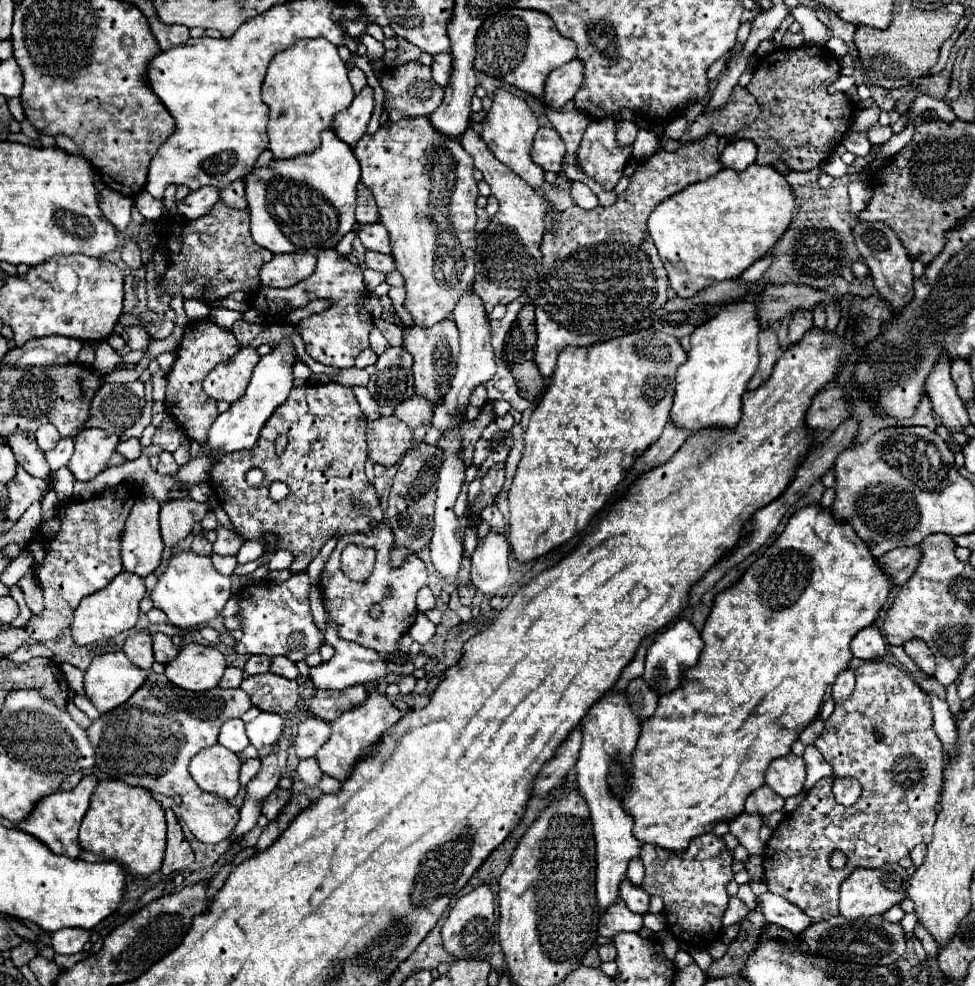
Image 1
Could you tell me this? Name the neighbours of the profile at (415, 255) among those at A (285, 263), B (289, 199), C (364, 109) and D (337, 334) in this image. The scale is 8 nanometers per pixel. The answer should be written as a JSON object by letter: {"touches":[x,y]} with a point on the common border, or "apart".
{"A":"apart","B":{"touches":[358,162]},"C":{"touches":[358,139]},"D":"apart"}

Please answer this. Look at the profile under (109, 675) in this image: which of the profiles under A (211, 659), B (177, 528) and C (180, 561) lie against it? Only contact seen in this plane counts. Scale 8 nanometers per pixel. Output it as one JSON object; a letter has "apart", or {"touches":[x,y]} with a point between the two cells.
{"A":"apart","B":"apart","C":"apart"}

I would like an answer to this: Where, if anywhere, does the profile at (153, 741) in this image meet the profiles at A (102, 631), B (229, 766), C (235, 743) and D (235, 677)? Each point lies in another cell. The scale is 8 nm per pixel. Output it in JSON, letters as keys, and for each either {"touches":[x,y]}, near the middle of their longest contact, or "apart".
{"A":"apart","B":{"touches":[196,782]},"C":{"touches":[222,725]},"D":{"touches":[228,687]}}

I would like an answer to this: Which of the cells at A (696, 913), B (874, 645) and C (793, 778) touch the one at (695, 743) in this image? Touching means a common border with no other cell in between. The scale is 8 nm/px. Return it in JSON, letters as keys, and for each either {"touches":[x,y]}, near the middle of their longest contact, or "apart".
{"A":{"touches":[675,850]},"B":{"touches":[854,636]},"C":{"touches":[770,763]}}

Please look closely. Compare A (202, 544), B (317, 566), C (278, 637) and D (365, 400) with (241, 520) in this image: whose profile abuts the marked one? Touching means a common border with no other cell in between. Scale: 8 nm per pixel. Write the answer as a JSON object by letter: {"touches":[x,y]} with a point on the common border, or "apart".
{"A":"apart","B":{"touches":[320,550]},"C":{"touches":[298,572]},"D":{"touches":[358,405]}}

